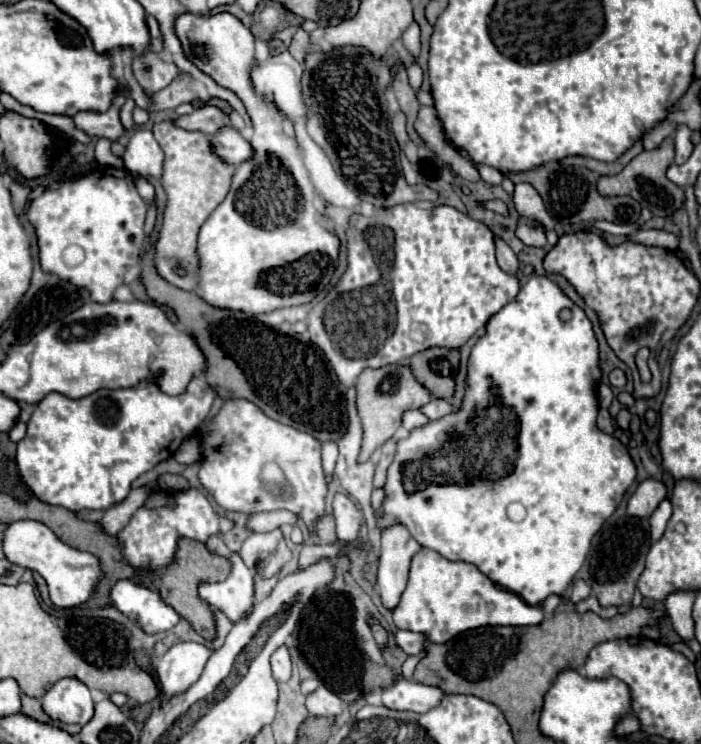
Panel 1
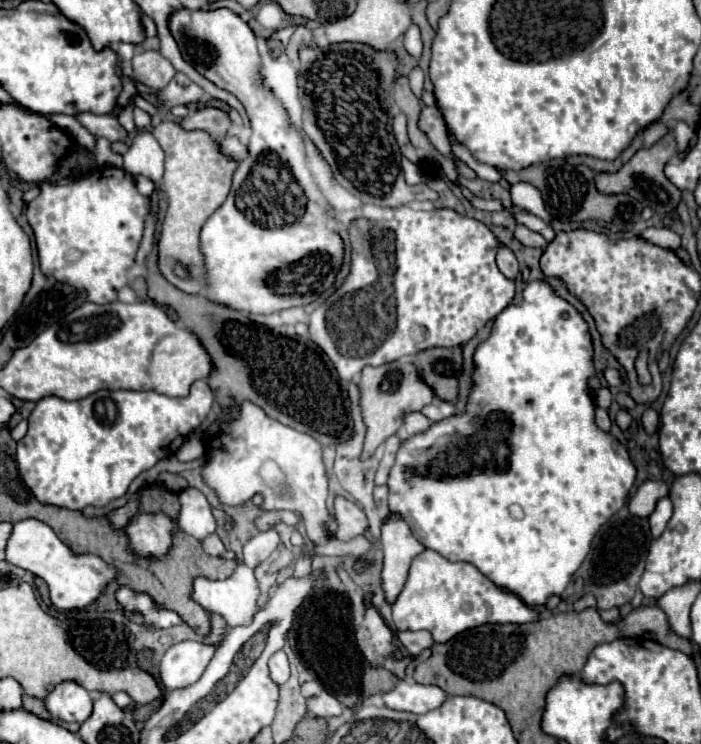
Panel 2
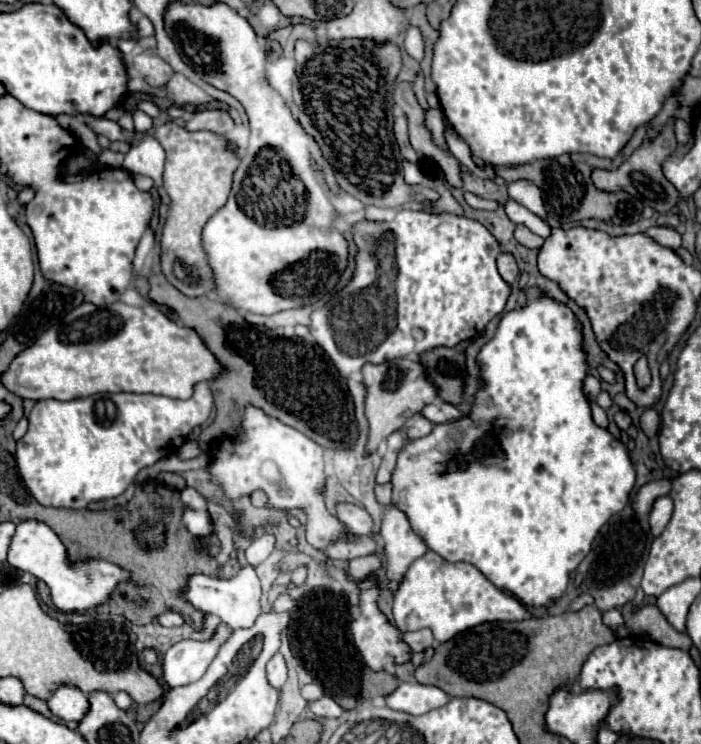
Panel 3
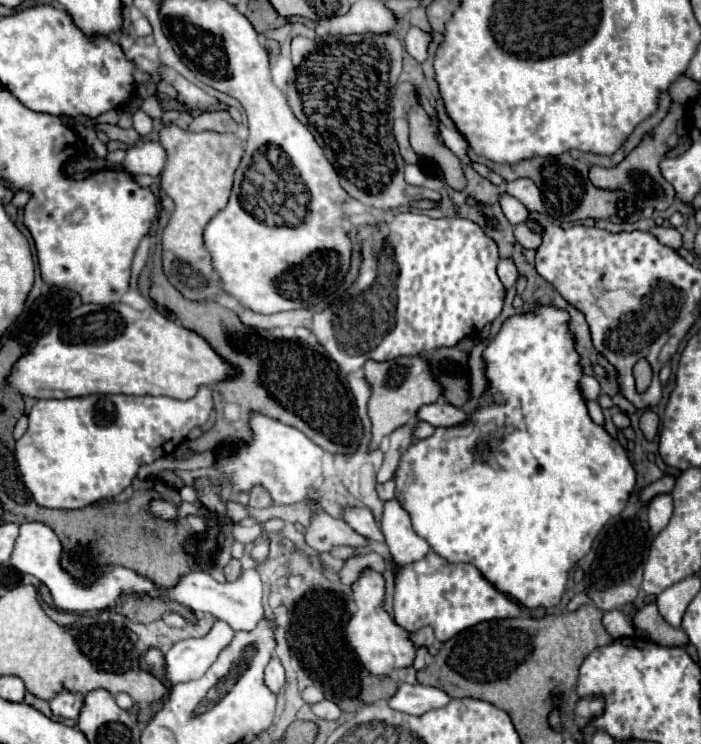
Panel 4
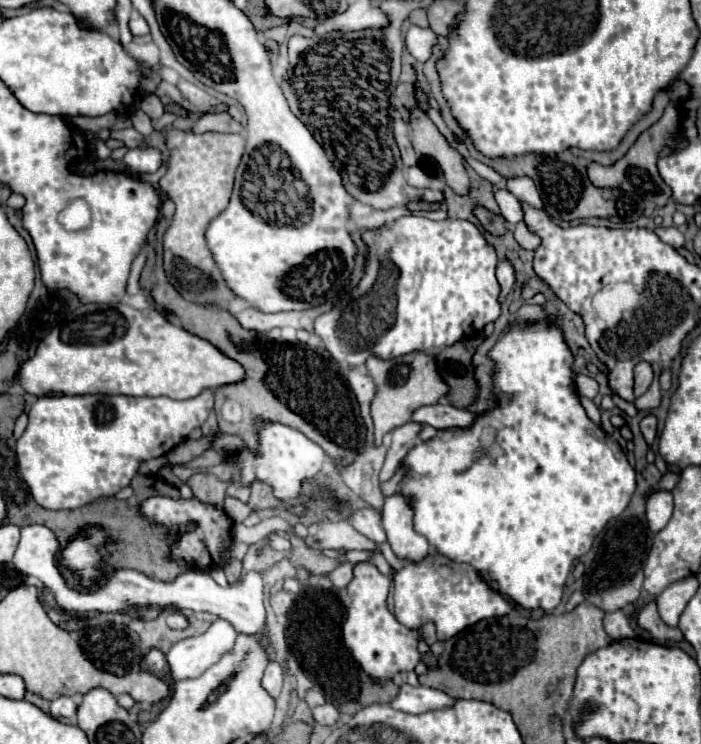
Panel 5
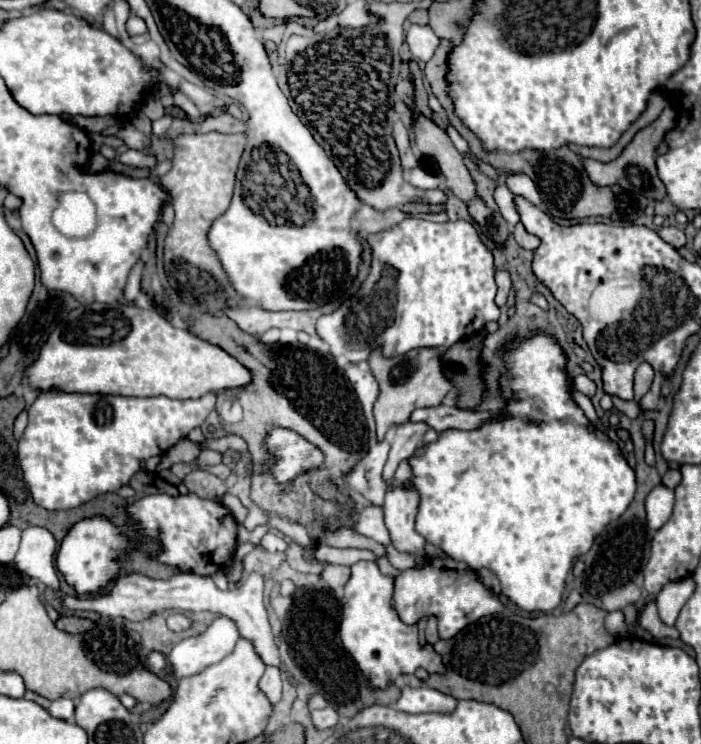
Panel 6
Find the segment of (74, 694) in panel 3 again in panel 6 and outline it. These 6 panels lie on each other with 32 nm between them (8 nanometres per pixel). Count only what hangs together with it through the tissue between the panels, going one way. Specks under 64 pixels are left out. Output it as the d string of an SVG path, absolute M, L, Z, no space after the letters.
M58 698L52 702L52 706L48 708L48 712L54 716L54 718L62 718L62 720L72 720L74 718L74 700L70 698Z

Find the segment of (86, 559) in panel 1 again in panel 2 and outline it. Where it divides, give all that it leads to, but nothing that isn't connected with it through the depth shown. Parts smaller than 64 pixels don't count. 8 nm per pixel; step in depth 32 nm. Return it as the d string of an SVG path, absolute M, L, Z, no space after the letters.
M22 520L12 526L12 534L8 536L6 546L6 560L44 578L50 588L50 600L58 610L74 610L88 606L100 596L102 588L116 576L116 570L104 564L102 558L94 554L74 554L54 534L50 526L38 520Z

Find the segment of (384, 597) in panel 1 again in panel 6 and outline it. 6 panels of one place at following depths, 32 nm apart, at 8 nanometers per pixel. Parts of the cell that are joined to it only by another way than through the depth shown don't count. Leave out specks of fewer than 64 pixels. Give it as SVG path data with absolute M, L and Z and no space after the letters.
M390 488L384 502L384 524L390 532L392 546L400 552L414 556L424 556L424 546L428 544L414 530L414 518L418 512L418 494L410 488Z

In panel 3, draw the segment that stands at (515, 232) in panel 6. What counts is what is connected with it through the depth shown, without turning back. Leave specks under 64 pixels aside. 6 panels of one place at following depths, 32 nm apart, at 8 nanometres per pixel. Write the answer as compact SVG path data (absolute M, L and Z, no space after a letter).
M522 224L516 226L514 238L516 238L522 246L526 246L526 248L540 248L540 246L544 244L544 238L540 238L540 236L534 234L534 232L530 232L530 230L528 230L526 226L522 226Z

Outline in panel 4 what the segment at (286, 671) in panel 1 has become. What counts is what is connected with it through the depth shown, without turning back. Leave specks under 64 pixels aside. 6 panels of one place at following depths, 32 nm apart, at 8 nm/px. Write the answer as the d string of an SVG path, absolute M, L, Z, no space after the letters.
M272 658L266 666L266 686L272 690L272 692L280 692L282 686L286 682L286 672L284 672L284 666L280 662L280 658Z

